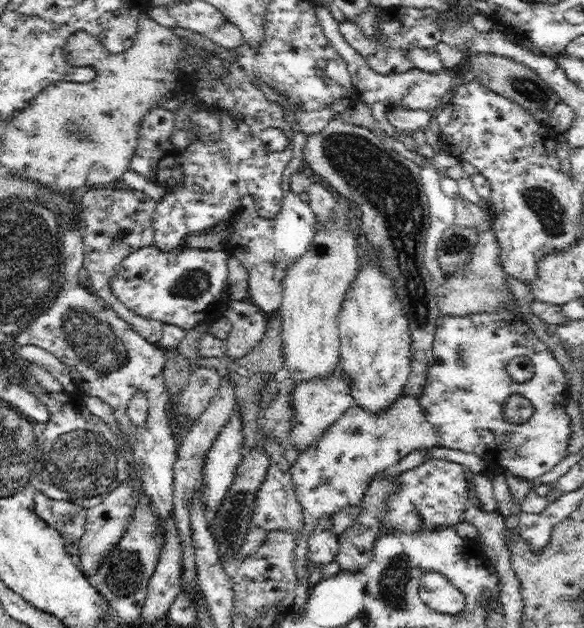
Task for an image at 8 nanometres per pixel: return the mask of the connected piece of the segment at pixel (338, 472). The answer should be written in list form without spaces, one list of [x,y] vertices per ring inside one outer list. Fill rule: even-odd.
[[[402,394],[387,412],[365,412],[357,405],[349,408],[339,420],[327,427],[318,441],[300,453],[290,468],[293,488],[303,509],[303,528],[296,537],[294,550],[298,578],[296,598],[290,612],[303,608],[309,598],[308,538],[315,521],[322,516],[331,517],[341,508],[360,506],[375,474],[387,470],[414,450],[440,446],[438,442],[438,434],[426,419],[418,397]]]

